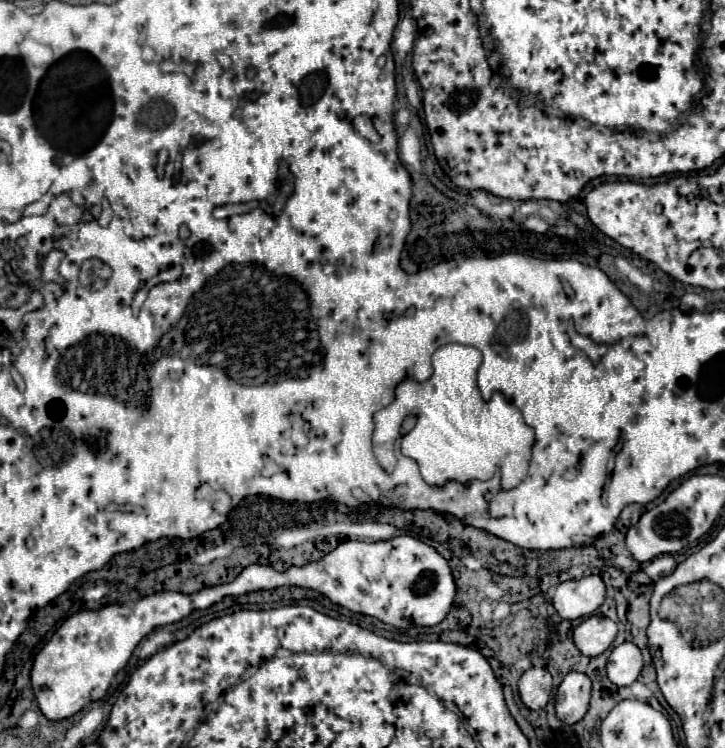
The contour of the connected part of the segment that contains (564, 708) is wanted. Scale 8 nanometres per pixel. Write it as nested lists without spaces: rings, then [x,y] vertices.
[[[568,673],[558,687],[556,693],[556,715],[562,723],[574,725],[578,723],[586,711],[590,701],[590,679],[584,673]]]

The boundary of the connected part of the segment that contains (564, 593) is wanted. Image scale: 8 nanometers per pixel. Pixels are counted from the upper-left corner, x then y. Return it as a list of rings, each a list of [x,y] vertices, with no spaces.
[[[600,575],[564,581],[556,587],[554,609],[562,619],[580,619],[592,615],[606,599],[606,587]]]

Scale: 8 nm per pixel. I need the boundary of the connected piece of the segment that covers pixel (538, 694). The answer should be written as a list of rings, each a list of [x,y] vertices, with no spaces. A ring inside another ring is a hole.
[[[530,667],[518,681],[518,693],[528,709],[546,707],[552,693],[552,677],[542,667]]]

